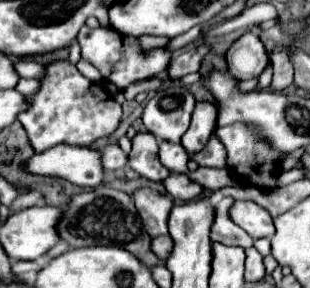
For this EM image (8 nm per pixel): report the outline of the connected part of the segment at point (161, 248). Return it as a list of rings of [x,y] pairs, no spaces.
[[[160,235],[152,239],[152,251],[158,255],[160,261],[168,259],[168,255],[172,253],[172,247],[174,247],[174,241],[170,235]]]

